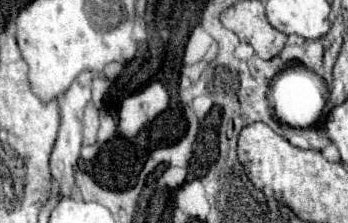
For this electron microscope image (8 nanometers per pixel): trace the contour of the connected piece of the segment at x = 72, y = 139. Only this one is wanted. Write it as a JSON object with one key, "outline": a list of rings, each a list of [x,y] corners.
{"outline":[[[85,70],[83,74],[79,74],[79,78],[75,78],[75,82],[71,84],[71,90],[67,90],[67,94],[63,94],[59,108],[61,108],[61,128],[59,128],[59,136],[51,154],[51,174],[59,184],[59,192],[61,196],[69,196],[71,188],[75,184],[75,166],[79,160],[79,150],[81,150],[81,128],[83,128],[83,110],[87,106],[87,102],[91,100],[91,80],[95,78],[95,74],[91,74],[89,70]]]}

